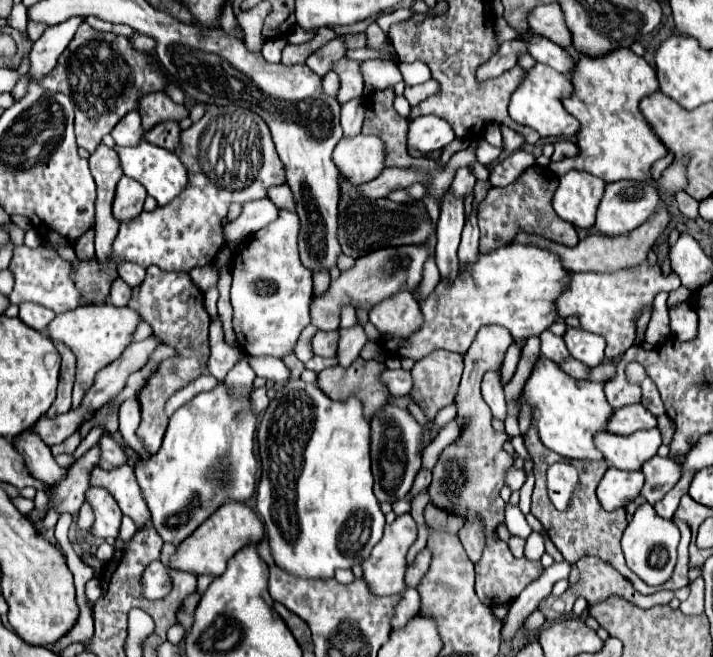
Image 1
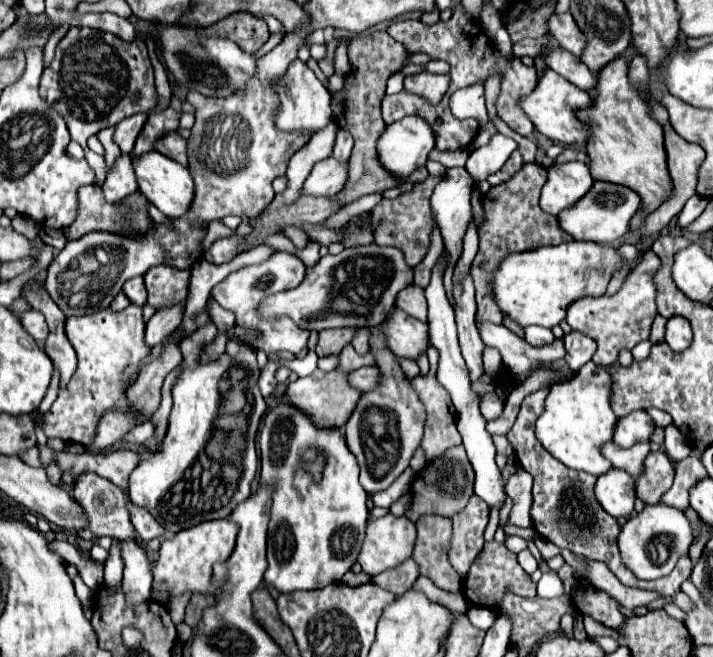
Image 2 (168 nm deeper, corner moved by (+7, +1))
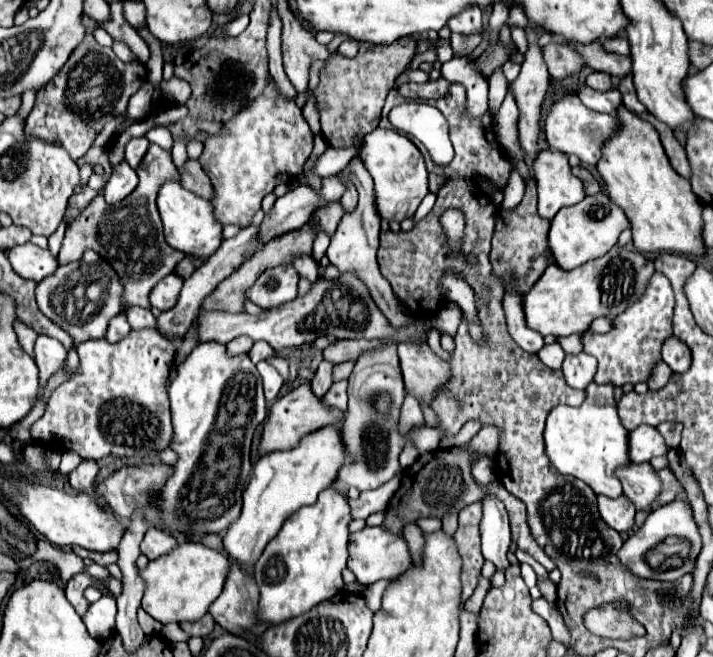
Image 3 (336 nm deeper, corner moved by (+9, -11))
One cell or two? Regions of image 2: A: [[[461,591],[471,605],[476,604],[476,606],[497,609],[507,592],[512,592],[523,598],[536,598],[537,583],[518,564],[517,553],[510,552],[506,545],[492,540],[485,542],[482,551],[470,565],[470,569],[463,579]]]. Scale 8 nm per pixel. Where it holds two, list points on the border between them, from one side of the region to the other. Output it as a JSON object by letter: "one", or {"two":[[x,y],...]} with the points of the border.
{"A":"one"}

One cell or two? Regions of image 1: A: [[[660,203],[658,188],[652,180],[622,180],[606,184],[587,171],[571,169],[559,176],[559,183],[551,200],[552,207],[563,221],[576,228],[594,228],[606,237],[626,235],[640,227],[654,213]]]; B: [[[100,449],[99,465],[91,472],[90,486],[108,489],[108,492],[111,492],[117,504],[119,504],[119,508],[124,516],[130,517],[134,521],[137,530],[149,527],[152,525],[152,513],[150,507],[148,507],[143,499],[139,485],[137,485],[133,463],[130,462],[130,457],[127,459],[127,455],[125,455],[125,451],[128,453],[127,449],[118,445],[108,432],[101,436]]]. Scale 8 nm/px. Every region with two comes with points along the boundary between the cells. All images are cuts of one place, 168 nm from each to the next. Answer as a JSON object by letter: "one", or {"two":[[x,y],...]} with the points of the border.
{"A":{"two":[[606,184],[596,208],[592,227]]},"B":{"two":[[129,462],[110,470],[98,467]]}}

